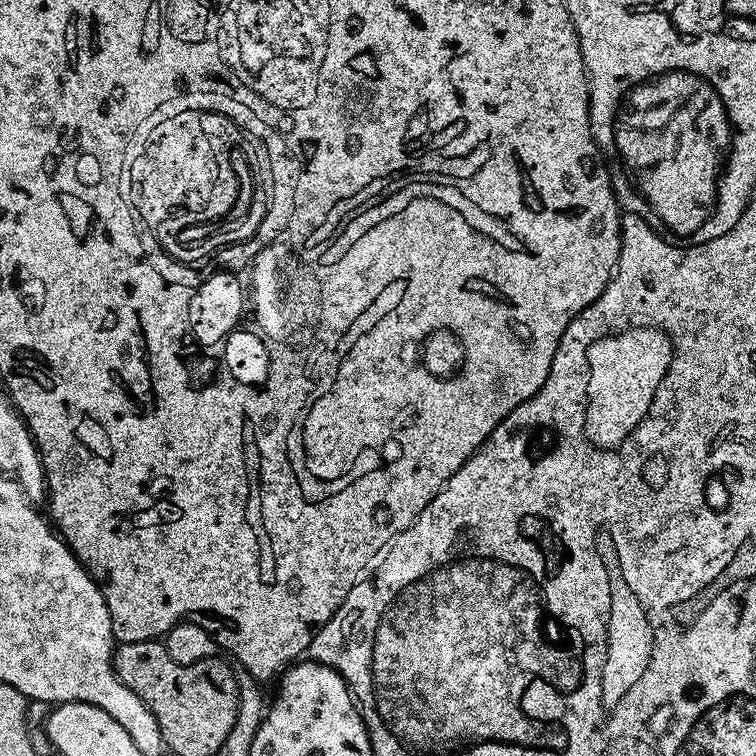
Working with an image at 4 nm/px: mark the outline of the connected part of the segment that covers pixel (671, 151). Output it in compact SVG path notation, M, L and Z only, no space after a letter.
M676 64L676 72L662 74L644 72L640 80L624 80L624 88L620 88L620 101L612 107L612 121L606 138L598 138L596 145L609 161L617 160L620 163L617 168L611 169L611 174L612 189L621 209L624 212L638 214L651 228L687 246L701 243L708 225L708 206L721 206L720 187L723 185L723 179L728 179L728 168L732 168L732 152L736 152L736 136L740 136L740 128L736 128L736 120L732 120L732 108L728 108L728 100L724 100L724 96L720 96L720 88L716 88L716 80L712 80L712 76L704 76L704 72L696 72L696 68L684 68L684 64Z

